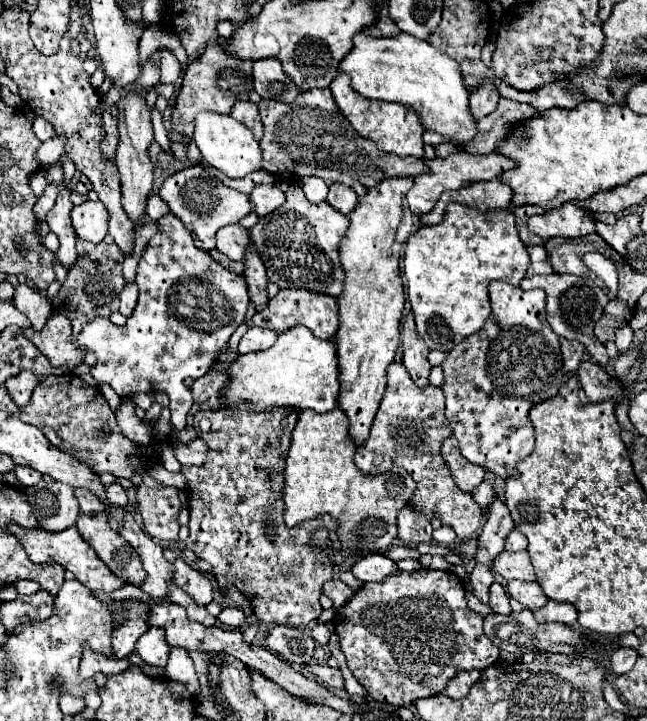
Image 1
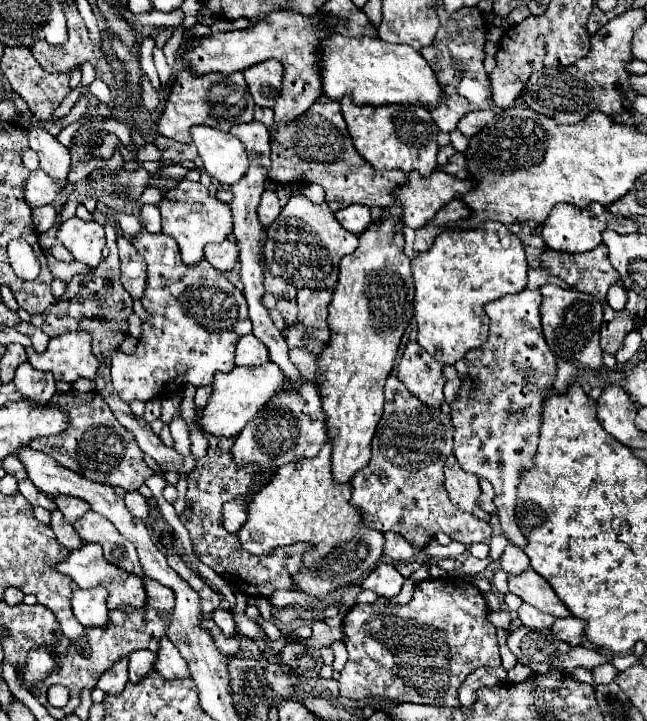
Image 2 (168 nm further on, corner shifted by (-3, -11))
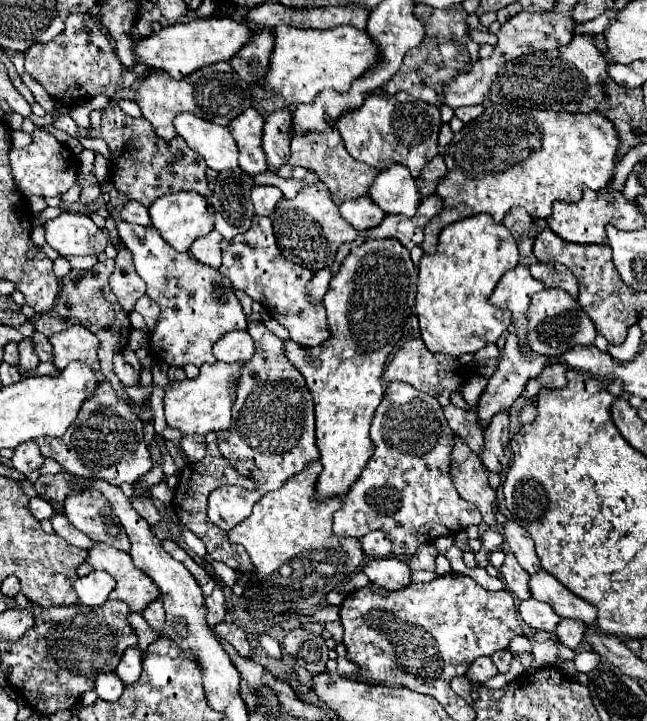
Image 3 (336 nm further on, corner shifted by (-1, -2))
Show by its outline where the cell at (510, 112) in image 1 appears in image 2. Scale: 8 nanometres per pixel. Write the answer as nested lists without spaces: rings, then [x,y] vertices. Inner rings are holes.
[[[456,152],[446,166],[440,166],[440,170],[452,174],[452,176],[458,176],[458,178],[468,178],[468,166],[466,166],[466,156],[464,152]]]

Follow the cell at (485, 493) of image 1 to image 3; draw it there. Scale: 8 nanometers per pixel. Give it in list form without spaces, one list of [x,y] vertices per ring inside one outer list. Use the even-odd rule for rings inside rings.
[[[500,411],[492,417],[488,429],[484,431],[484,451],[480,453],[486,469],[502,473],[512,457],[510,451],[510,413]]]

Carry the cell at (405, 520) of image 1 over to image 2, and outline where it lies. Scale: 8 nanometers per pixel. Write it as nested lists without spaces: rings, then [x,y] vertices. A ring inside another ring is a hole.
[[[386,532],[384,538],[386,538],[384,554],[388,558],[392,558],[394,562],[408,562],[408,560],[416,558],[418,552],[422,552],[422,548],[416,548],[414,544],[408,544],[408,540],[404,540],[404,536],[400,536],[396,532]]]

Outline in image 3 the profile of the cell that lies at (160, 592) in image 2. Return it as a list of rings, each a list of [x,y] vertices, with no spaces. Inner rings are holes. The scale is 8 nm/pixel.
[[[156,599],[154,603],[150,603],[146,607],[146,611],[142,613],[142,617],[146,619],[146,623],[150,623],[150,627],[154,627],[154,631],[162,633],[162,623],[164,623],[164,607],[162,601]]]

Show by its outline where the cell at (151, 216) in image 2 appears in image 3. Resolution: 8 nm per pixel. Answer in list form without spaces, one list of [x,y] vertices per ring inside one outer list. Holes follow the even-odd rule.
[[[128,201],[122,211],[120,211],[120,219],[126,221],[126,223],[136,223],[136,225],[152,225],[150,221],[150,215],[148,215],[148,209],[142,207],[142,203],[134,203],[134,201]]]

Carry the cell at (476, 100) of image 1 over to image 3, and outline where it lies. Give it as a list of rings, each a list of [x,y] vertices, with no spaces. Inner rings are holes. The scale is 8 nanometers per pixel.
[[[476,105],[476,107],[458,107],[454,113],[456,113],[456,117],[458,117],[460,121],[468,123],[468,121],[476,119],[478,115],[482,115],[482,111],[484,111],[484,105]]]

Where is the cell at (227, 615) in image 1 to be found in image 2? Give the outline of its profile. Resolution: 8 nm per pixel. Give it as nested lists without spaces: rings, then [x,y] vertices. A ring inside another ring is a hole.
[[[218,608],[218,610],[212,614],[212,618],[214,618],[214,622],[218,624],[218,628],[224,632],[224,636],[228,636],[228,638],[234,638],[234,636],[236,636],[236,624],[234,624],[234,618],[232,618],[232,614],[230,614],[228,610]]]

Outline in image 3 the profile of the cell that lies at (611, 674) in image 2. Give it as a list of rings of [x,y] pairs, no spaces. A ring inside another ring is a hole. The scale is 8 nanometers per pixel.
[[[592,651],[576,653],[576,657],[574,657],[574,667],[576,667],[576,671],[582,671],[582,673],[590,673],[598,663],[600,663],[600,657]]]

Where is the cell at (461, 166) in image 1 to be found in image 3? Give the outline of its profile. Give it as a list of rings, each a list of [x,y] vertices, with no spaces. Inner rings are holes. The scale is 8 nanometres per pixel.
[[[392,165],[384,171],[380,171],[370,185],[368,197],[384,211],[384,213],[402,213],[406,217],[414,217],[420,193],[418,185],[412,179],[410,171],[402,165]]]

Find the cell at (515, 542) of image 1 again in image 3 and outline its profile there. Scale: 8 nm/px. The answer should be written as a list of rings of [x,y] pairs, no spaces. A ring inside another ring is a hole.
[[[512,553],[506,555],[506,561],[500,567],[500,575],[502,575],[508,591],[514,593],[514,597],[530,599],[530,587],[528,587],[530,575],[526,575],[526,571],[522,571],[520,563],[516,561],[516,557]]]

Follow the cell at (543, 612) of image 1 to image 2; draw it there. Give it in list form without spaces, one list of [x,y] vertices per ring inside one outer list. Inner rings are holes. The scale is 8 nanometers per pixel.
[[[568,616],[568,618],[556,618],[556,622],[552,626],[552,632],[554,632],[554,636],[558,640],[576,646],[582,640],[584,628],[586,628],[586,622],[584,620],[574,618],[574,616]]]

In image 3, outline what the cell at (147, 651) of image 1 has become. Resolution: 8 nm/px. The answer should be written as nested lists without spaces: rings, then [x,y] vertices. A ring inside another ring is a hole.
[[[128,647],[126,649],[122,661],[116,667],[116,675],[122,679],[124,685],[130,685],[130,683],[136,683],[138,681],[140,659],[142,659],[142,653],[136,647]]]

